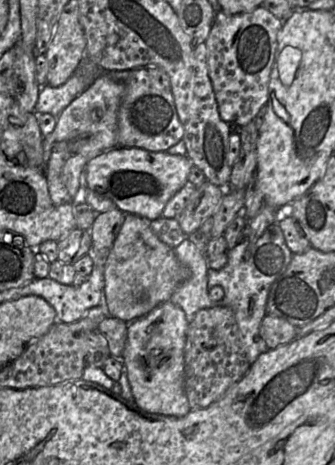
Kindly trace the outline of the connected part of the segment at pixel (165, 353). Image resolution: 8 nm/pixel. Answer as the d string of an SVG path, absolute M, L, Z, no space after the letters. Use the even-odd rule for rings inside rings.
M165 301L142 318L128 323L122 362L127 370L133 401L143 411L170 417L184 417L190 411L185 392L185 344L189 323L184 311Z

